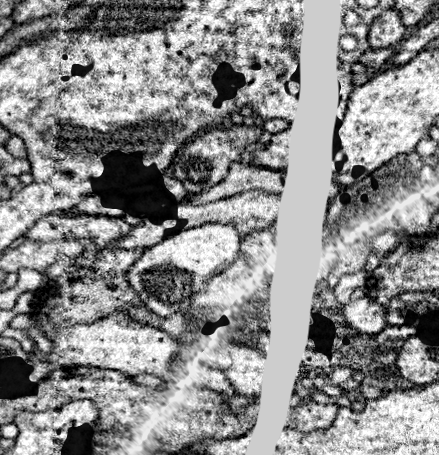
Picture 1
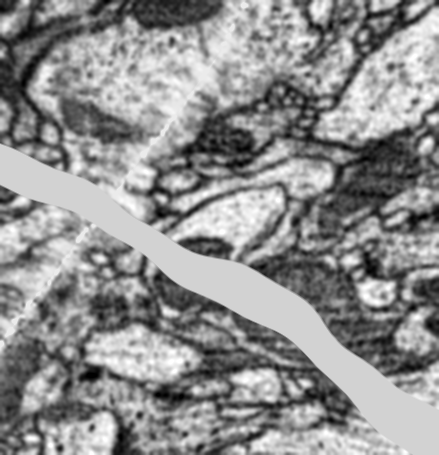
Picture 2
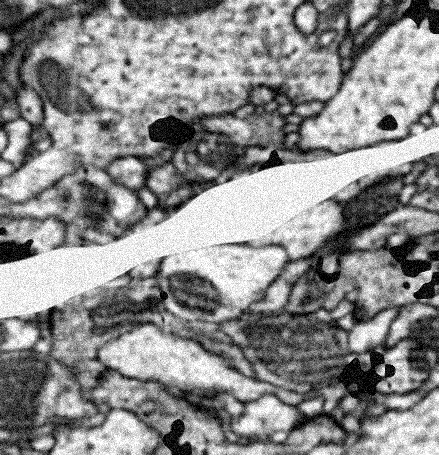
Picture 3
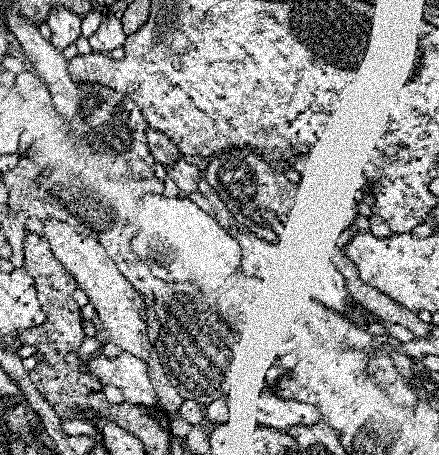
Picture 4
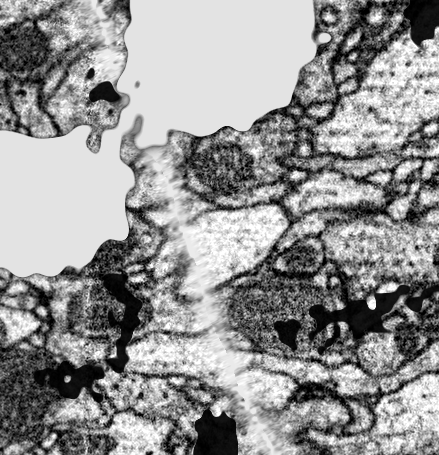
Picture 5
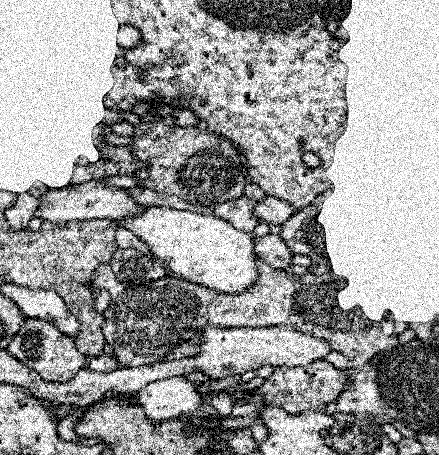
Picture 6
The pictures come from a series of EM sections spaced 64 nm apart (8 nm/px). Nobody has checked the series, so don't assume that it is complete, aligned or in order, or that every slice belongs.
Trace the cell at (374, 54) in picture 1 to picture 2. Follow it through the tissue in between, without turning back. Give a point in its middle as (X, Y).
(381, 24)

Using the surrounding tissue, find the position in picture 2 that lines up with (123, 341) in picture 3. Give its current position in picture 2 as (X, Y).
(116, 339)

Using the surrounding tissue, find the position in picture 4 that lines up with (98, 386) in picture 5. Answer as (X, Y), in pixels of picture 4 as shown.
(22, 242)

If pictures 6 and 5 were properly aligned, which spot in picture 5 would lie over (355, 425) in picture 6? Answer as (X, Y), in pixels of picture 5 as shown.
(86, 432)

